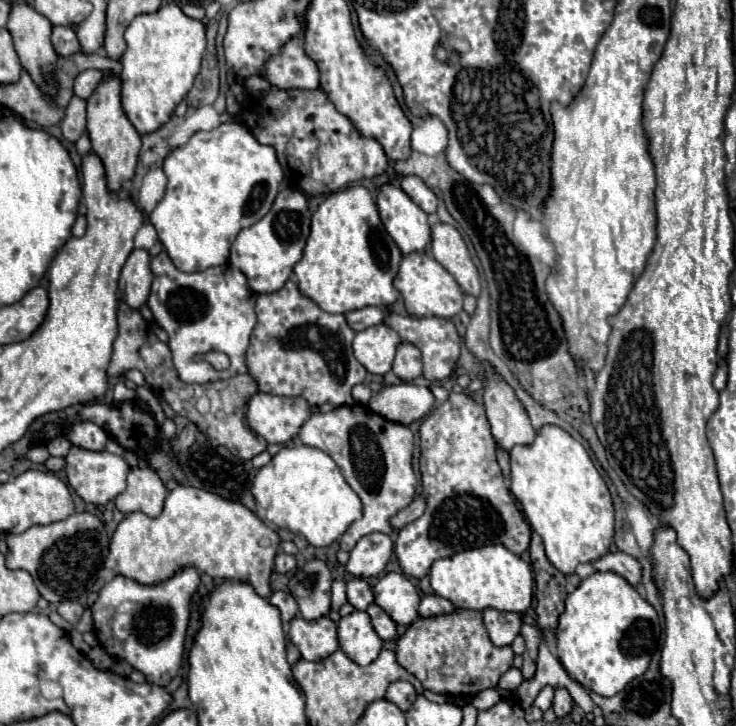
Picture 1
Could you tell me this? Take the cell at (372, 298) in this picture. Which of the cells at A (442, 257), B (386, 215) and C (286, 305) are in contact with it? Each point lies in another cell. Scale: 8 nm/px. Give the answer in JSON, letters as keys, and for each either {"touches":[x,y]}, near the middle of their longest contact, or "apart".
{"A":"apart","B":{"touches":[384,227]},"C":{"touches":[314,300]}}

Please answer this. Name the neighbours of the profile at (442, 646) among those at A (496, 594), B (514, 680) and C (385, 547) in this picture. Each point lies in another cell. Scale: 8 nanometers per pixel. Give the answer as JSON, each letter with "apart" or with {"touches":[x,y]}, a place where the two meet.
{"A":{"touches":[469,609]},"B":{"touches":[501,676]},"C":"apart"}

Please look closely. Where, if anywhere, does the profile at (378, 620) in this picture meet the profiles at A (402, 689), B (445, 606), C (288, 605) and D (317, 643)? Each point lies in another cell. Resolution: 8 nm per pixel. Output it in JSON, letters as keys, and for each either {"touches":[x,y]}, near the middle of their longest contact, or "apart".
{"A":"apart","B":"apart","C":"apart","D":"apart"}

